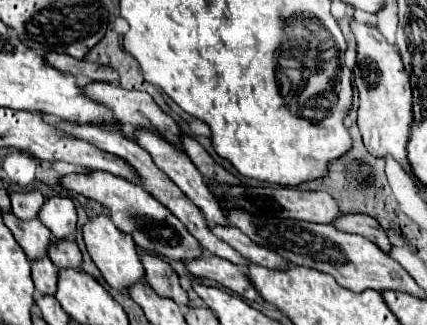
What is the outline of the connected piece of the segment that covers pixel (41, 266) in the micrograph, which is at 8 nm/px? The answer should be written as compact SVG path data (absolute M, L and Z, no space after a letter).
M43 257L43 261L33 261L31 271L33 271L31 275L35 281L35 289L41 295L55 295L57 293L59 269L55 269L55 265L51 263L49 257Z

